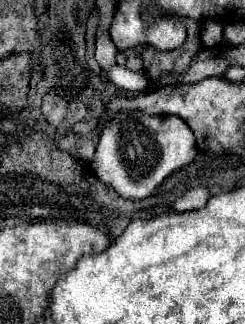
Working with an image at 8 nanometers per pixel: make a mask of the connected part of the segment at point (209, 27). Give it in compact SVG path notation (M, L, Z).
M206 21L204 31L202 31L202 43L206 47L214 47L222 41L224 35L224 25L220 21Z

